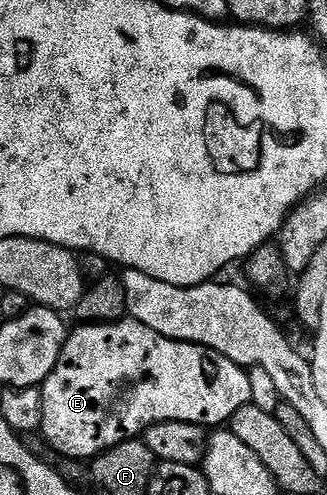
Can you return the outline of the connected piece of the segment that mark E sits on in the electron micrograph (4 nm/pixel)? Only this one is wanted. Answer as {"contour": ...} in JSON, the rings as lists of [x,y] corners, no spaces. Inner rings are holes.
{"contour":[[[125,317],[118,322],[83,322],[78,328],[71,330],[66,336],[66,344],[52,369],[52,373],[40,385],[42,392],[42,429],[41,434],[47,443],[60,453],[64,453],[73,459],[83,461],[93,460],[99,455],[103,455],[108,448],[120,445],[132,437],[143,434],[147,427],[154,426],[160,422],[190,422],[205,428],[214,429],[219,425],[229,424],[230,419],[238,412],[245,403],[251,402],[252,390],[249,385],[247,368],[238,367],[228,357],[216,353],[207,347],[201,347],[195,343],[181,343],[175,339],[164,337],[156,333],[156,329],[148,329],[148,325],[140,325],[135,319]]]}

